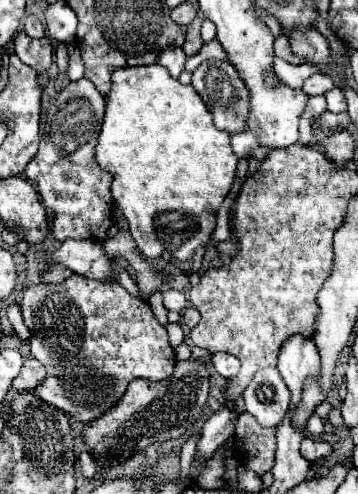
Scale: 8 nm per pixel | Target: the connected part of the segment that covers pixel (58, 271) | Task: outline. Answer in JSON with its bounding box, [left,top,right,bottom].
[42,265,72,283]

